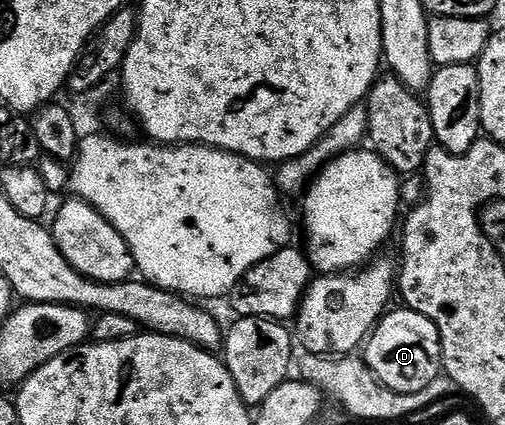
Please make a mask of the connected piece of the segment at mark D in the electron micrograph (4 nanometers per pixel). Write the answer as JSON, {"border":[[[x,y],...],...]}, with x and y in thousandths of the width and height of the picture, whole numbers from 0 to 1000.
{"border":[[[790,720],[784,734],[768,732],[747,762],[749,779],[733,802],[735,819],[721,816],[717,845],[731,852],[731,875],[745,896],[792,932],[826,927],[842,908],[863,901],[877,875],[877,816],[865,767],[842,739]]]}

